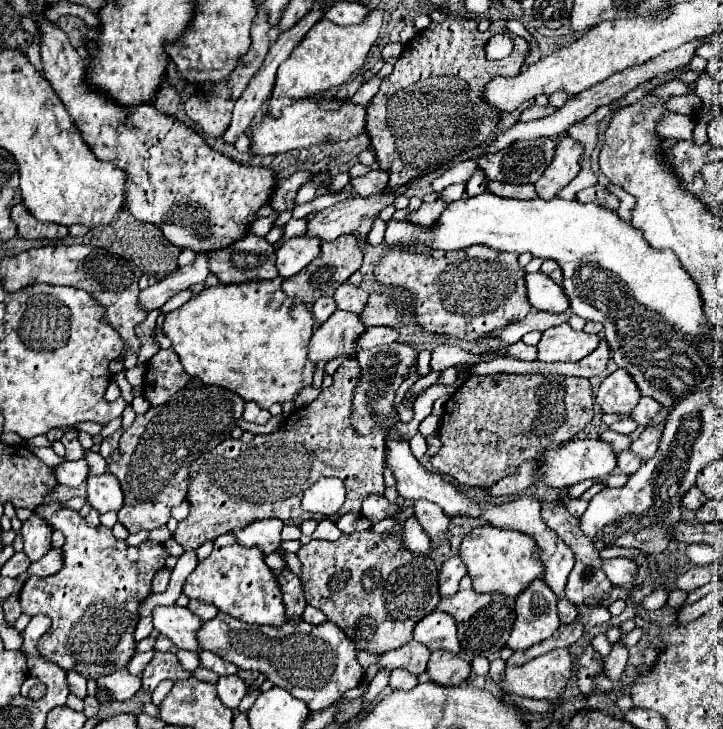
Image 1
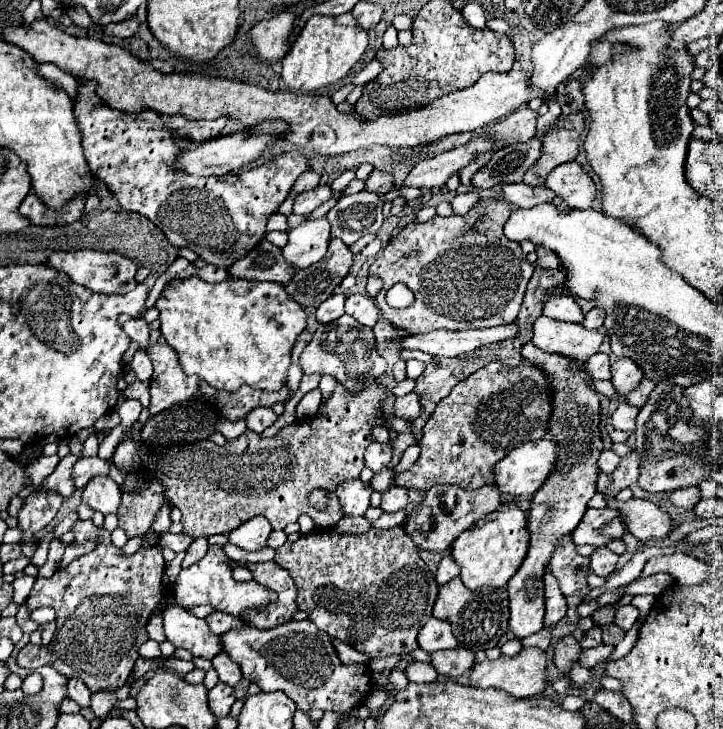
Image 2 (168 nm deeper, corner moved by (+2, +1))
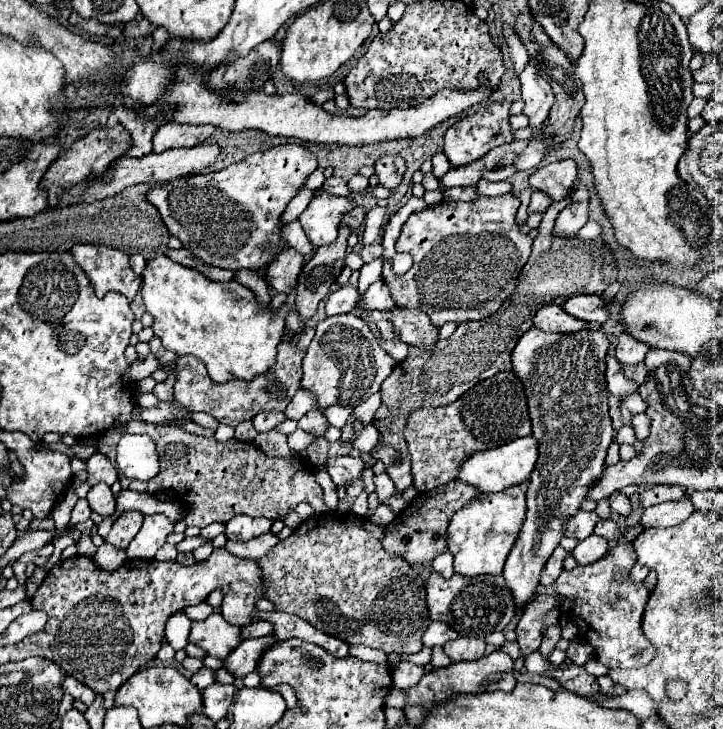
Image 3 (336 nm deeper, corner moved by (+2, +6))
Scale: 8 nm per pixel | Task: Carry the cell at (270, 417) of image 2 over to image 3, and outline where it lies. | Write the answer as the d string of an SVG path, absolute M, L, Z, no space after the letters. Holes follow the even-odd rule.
M270 411L270 413L258 413L252 423L258 433L264 433L264 431L272 431L282 421L286 421L286 415L282 411Z

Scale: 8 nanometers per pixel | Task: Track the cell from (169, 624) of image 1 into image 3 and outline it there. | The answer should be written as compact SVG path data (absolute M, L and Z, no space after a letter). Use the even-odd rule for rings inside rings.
M212 613L206 621L192 623L190 641L206 649L208 655L224 659L242 643L240 631L242 627L226 623L220 613Z

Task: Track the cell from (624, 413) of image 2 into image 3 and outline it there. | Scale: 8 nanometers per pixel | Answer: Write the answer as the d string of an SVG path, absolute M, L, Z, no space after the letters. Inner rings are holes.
M646 413L634 415L632 425L634 425L634 429L636 429L638 441L646 441L646 437L650 435L650 417L646 417Z

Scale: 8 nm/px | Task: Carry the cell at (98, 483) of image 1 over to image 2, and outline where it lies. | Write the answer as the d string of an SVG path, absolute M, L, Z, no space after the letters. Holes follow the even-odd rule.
M94 476L82 490L82 502L102 514L116 512L120 506L120 488L110 476Z

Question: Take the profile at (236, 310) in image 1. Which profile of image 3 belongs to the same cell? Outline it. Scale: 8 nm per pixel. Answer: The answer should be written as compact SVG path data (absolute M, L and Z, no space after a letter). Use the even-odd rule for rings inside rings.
M156 255L150 261L146 261L142 271L142 299L146 311L154 317L152 329L154 335L162 341L162 345L178 355L194 355L202 359L214 383L226 383L230 379L250 381L256 375L266 373L266 369L274 365L276 347L282 341L284 333L284 317L290 311L288 305L284 305L280 311L262 309L254 299L254 293L248 287L240 285L238 281L228 283L210 281L200 271L184 267L168 259L166 255Z

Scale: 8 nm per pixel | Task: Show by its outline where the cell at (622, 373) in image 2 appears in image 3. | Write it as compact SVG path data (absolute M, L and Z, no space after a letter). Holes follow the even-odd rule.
M624 331L616 345L616 359L620 361L620 365L636 365L644 361L648 349L650 347L646 347L642 341L634 339L628 331Z

